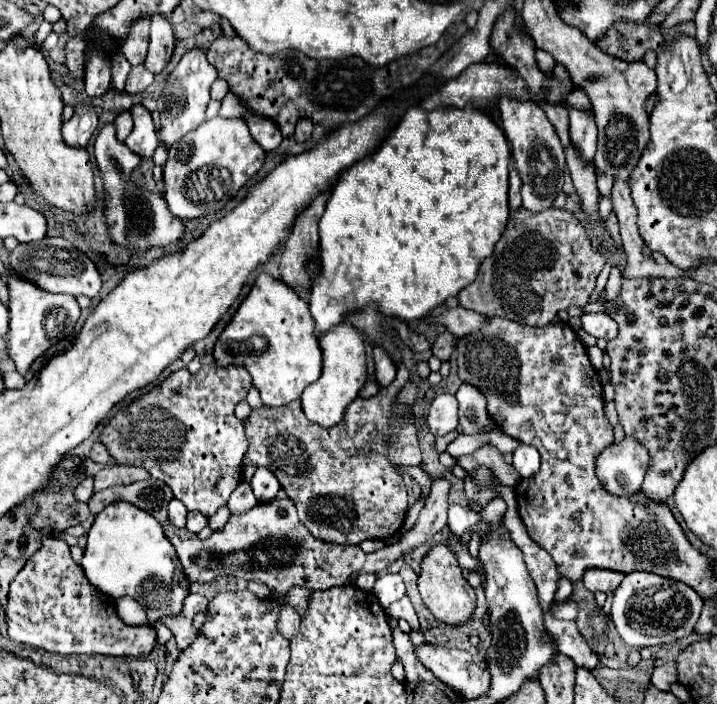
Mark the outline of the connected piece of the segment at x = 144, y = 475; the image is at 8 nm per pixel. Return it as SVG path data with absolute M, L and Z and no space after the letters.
M106 465L94 477L94 491L102 491L112 485L130 485L142 479L150 479L150 473L144 467L124 467L124 465Z

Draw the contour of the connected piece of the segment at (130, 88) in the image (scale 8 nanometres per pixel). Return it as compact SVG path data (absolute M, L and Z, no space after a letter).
M144 65L132 67L128 81L126 81L126 91L128 93L142 93L152 85L152 81L154 81L154 73L150 73Z

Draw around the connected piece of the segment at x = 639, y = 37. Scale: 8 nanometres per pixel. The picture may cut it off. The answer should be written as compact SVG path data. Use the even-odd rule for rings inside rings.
M634 21L614 23L606 31L606 35L596 41L596 47L600 47L604 53L628 61L642 59L648 49L658 51L662 45L664 35L658 29L650 31L646 23L634 23Z

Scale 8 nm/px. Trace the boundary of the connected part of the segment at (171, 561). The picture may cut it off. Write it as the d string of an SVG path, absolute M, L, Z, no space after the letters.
M116 501L96 515L80 565L98 591L114 599L138 599L150 625L180 615L184 599L190 595L190 581L180 567L174 545L164 535L164 527L152 515L126 501Z

